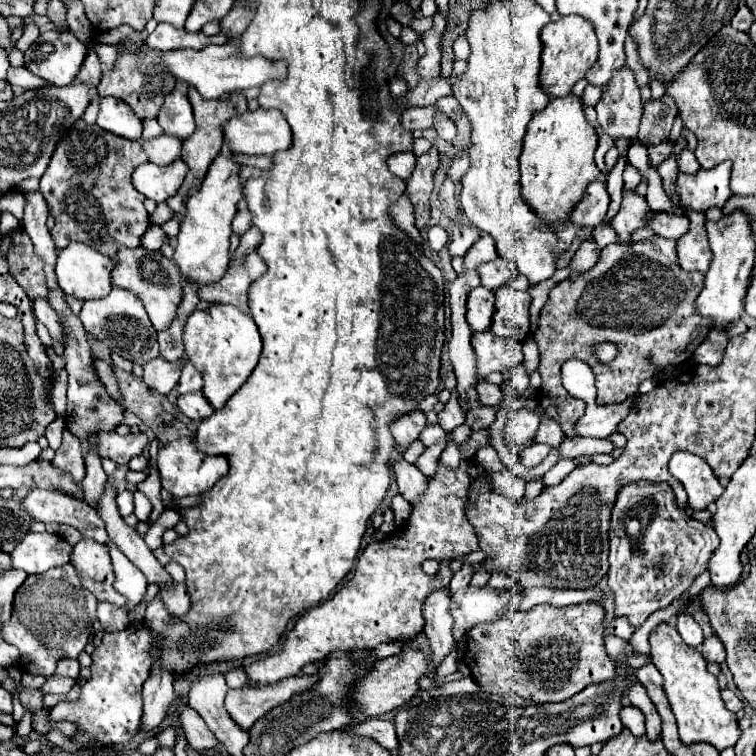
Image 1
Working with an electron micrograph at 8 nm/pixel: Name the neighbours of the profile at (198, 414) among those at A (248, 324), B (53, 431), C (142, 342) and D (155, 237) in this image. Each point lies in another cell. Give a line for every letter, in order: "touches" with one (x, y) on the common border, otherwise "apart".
A: touches (207, 400)
B: apart
C: apart
D: apart

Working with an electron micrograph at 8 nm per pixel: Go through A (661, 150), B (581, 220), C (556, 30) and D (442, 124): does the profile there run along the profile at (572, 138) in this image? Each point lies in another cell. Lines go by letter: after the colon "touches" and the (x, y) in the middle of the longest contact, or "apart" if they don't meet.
A: apart
B: touches (581, 197)
C: touches (560, 96)
D: apart

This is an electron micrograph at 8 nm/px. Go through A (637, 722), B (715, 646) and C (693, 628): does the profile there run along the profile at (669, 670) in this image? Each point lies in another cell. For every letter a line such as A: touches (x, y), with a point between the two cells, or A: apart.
A: apart
B: touches (702, 656)
C: touches (683, 639)

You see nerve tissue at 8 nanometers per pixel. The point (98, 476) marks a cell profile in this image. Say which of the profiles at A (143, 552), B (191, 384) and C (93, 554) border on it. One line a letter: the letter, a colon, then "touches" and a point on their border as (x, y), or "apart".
A: touches (101, 495)
B: apart
C: apart

